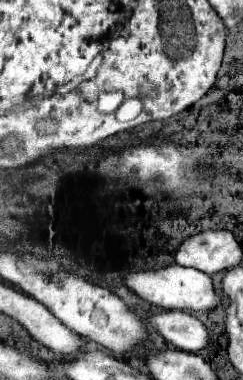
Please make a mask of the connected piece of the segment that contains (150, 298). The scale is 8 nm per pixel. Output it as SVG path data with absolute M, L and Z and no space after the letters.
M178 263L160 267L160 269L130 269L124 277L128 289L132 289L140 299L162 307L162 309L180 309L180 311L210 311L218 305L220 297L214 293L212 279L192 267L182 267Z

